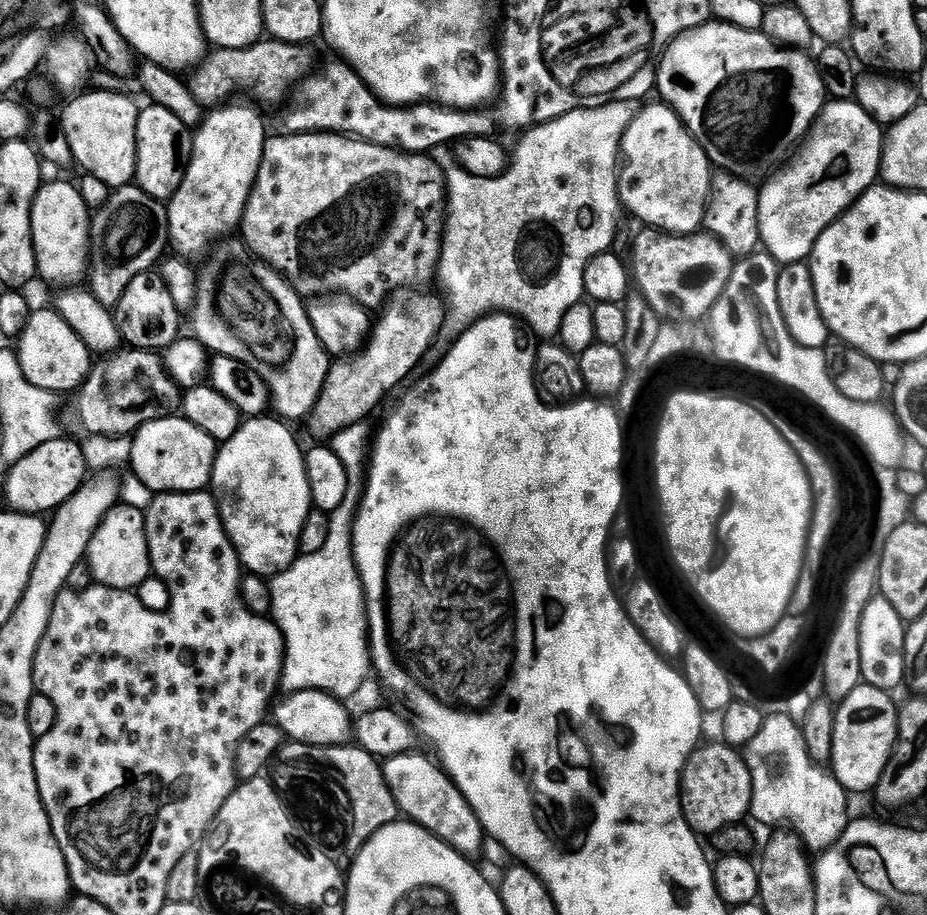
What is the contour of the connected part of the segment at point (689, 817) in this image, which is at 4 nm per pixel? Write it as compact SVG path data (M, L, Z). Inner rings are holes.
M708 742L697 747L680 773L680 808L693 832L711 838L718 830L741 823L749 815L751 806L752 779L743 755L723 742Z

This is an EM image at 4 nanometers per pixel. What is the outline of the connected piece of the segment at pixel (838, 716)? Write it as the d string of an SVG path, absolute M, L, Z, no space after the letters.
M861 682L835 709L830 772L849 793L871 793L886 770L886 762L890 762L898 734L898 704L892 699L893 693Z

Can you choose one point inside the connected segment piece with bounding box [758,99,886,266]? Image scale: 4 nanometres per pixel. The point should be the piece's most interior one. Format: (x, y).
(840, 161)

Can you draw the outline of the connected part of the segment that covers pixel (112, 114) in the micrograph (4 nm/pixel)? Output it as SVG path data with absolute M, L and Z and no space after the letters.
M89 90L85 96L72 100L62 111L66 142L74 154L76 164L84 167L108 190L127 188L136 179L136 131L140 108L121 92Z

